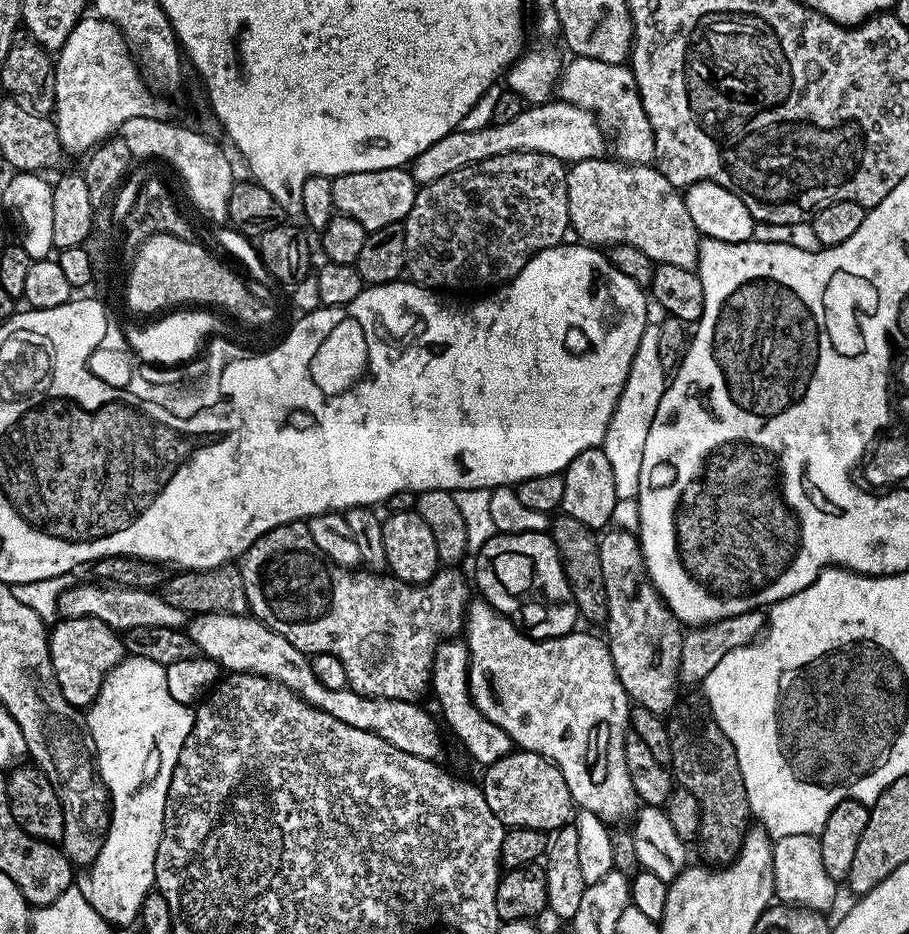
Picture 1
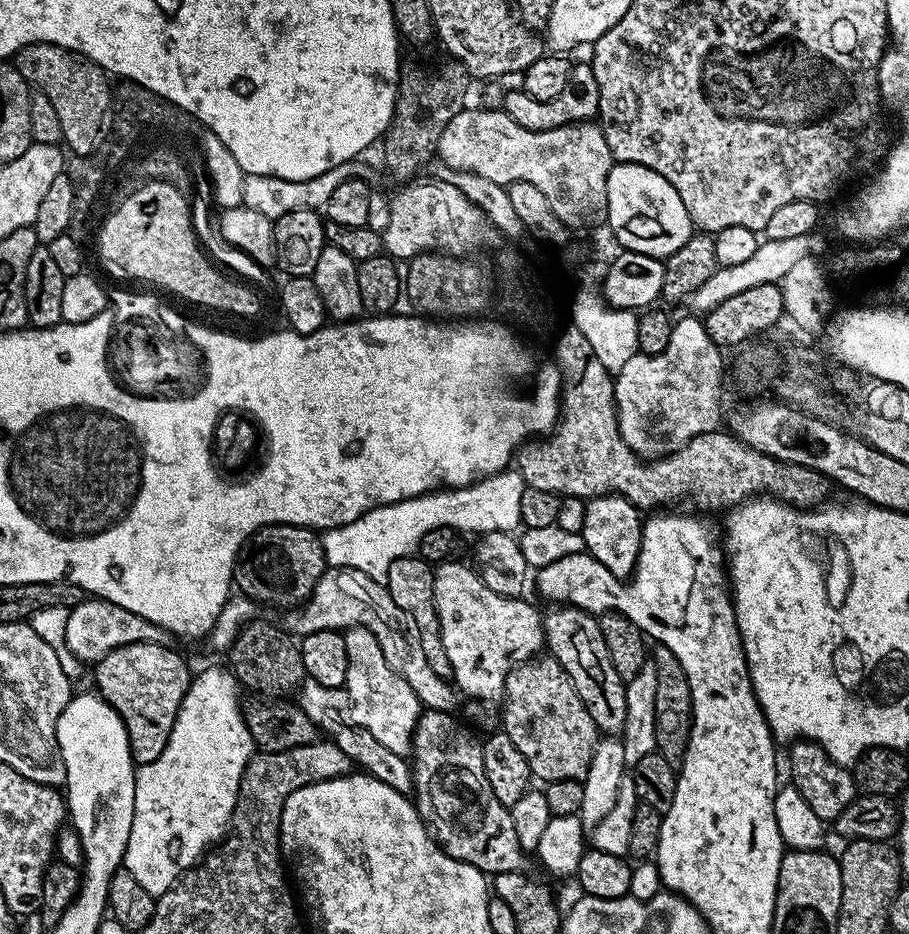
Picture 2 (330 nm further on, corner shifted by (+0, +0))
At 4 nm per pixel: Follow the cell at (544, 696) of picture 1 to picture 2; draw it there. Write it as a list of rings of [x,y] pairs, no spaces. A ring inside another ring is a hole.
[[[445,562],[434,571],[434,598],[436,599],[436,609],[438,610],[438,618],[440,619],[440,629],[442,630],[442,646],[446,646],[446,654],[450,658],[450,666],[452,667],[451,679],[454,681],[455,687],[461,693],[464,692],[476,702],[485,702],[484,700],[499,701],[503,697],[503,684],[507,674],[516,664],[520,664],[525,660],[533,659],[534,654],[539,653],[545,647],[544,638],[544,621],[542,619],[541,609],[536,609],[534,605],[527,604],[524,598],[503,597],[502,594],[496,594],[488,589],[481,581],[479,576],[469,565],[468,568],[464,564],[452,564],[453,562]]]

